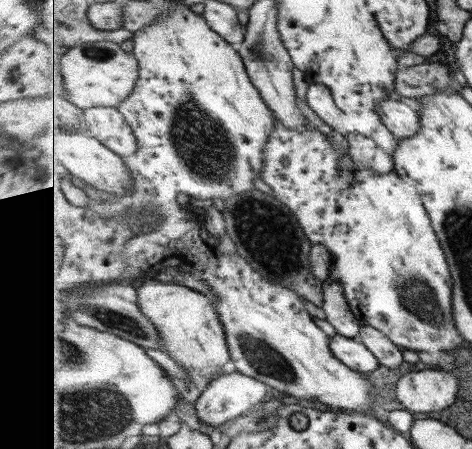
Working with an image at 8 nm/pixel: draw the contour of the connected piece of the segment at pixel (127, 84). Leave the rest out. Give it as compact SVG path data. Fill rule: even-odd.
M99 41L83 43L79 46L67 48L61 57L62 80L66 90L66 99L79 108L117 107L130 96L139 78L139 61L134 53L124 53L123 48L115 42Z

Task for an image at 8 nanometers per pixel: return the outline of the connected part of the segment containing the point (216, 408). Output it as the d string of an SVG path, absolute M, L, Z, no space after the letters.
M236 370L234 373L223 373L214 378L195 401L195 405L202 421L218 427L245 414L247 409L267 399L271 394L272 392L266 382L261 382L251 375Z

